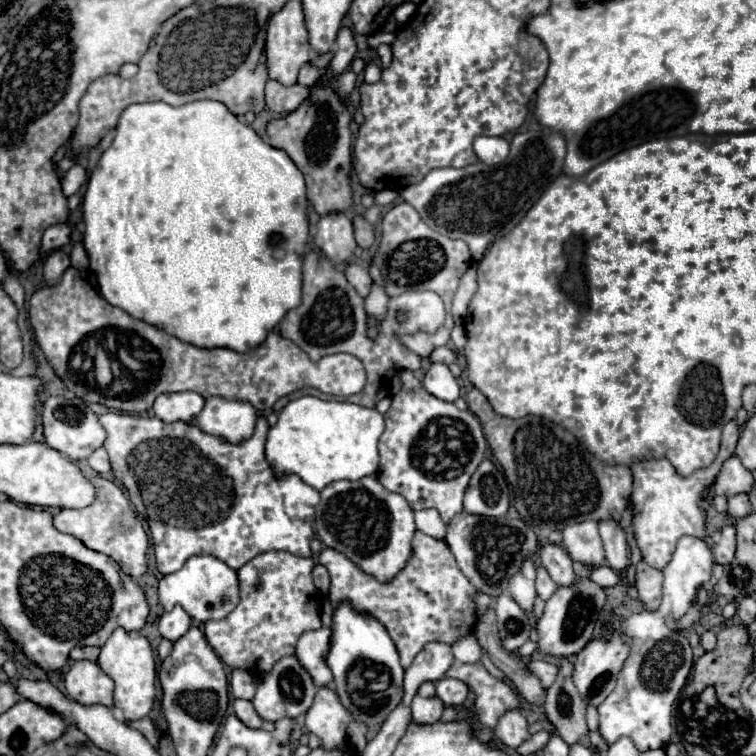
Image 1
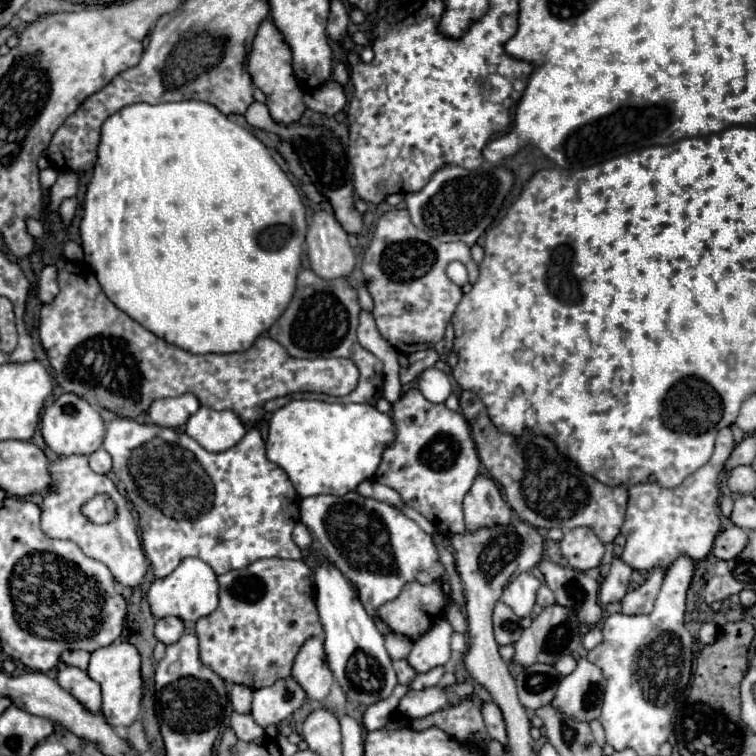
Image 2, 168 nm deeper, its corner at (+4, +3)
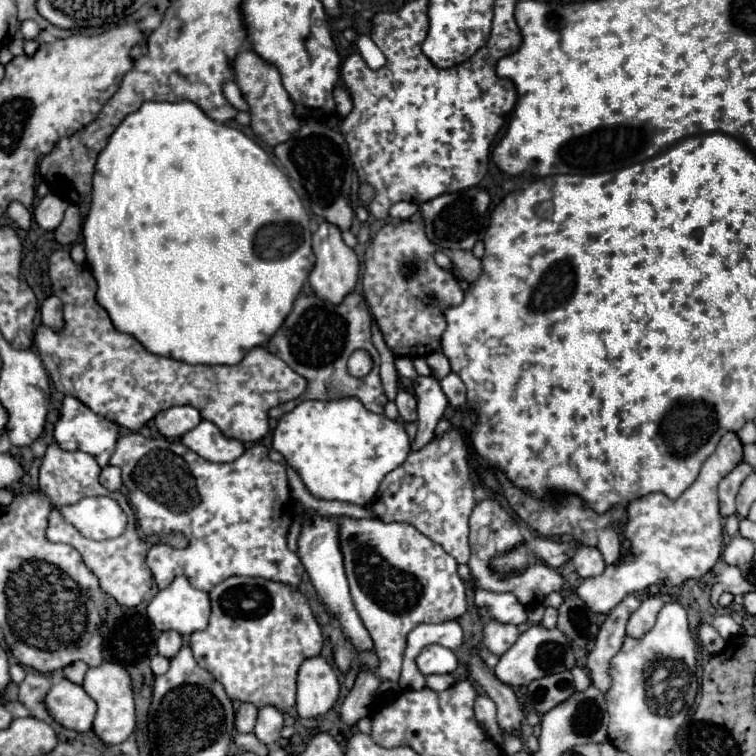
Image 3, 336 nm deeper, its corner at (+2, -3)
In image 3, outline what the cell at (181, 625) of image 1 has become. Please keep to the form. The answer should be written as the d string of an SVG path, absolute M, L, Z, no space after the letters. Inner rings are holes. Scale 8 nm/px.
M163 631L157 637L157 651L159 651L159 655L163 655L167 659L175 657L179 653L181 645L183 645L183 639L181 639L179 631Z

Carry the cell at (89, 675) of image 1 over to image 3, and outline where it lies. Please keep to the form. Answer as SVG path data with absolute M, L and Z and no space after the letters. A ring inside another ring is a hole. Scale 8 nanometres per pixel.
M69 679L55 683L47 693L45 703L55 721L75 731L89 731L97 713L97 703L81 685L71 683Z

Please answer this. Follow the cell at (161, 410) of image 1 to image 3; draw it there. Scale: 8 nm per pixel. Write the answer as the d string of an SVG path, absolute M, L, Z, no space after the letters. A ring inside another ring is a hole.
M183 405L183 407L169 407L159 411L159 415L155 415L155 425L157 431L163 437L181 437L187 431L191 431L193 427L197 427L201 421L201 415L195 407L191 405Z

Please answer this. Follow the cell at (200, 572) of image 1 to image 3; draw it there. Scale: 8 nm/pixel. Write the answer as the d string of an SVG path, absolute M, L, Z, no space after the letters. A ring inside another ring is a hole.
M175 577L175 581L161 589L149 603L147 615L157 631L169 631L175 629L181 635L191 635L195 631L201 631L207 627L209 615L211 615L211 599L207 591L199 591L197 587L191 587L191 581L187 577Z

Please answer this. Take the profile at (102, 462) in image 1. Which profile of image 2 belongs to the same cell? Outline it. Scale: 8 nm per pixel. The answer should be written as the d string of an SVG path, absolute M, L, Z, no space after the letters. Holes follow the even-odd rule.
M97 449L93 455L89 455L89 467L99 473L99 475L107 475L111 471L113 459L105 449Z

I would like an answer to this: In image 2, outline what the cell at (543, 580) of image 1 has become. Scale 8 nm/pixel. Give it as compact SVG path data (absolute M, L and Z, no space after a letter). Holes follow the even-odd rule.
M541 583L541 589L539 589L539 593L537 593L537 603L545 609L545 607L549 607L549 605L553 605L555 603L555 597L553 597L553 591L545 585L545 583Z

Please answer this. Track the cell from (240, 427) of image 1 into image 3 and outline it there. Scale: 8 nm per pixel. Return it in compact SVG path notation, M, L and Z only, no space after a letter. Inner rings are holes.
M205 419L195 429L185 433L181 437L181 443L197 455L201 455L203 459L215 463L235 461L245 451L243 443L239 443L237 439L227 439L227 435L223 435L223 431L215 427L215 423Z

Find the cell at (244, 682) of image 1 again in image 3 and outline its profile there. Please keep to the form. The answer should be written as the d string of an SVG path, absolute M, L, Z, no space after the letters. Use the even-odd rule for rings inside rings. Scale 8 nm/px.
M241 703L235 713L235 727L239 733L251 733L257 721L257 707L253 703Z

